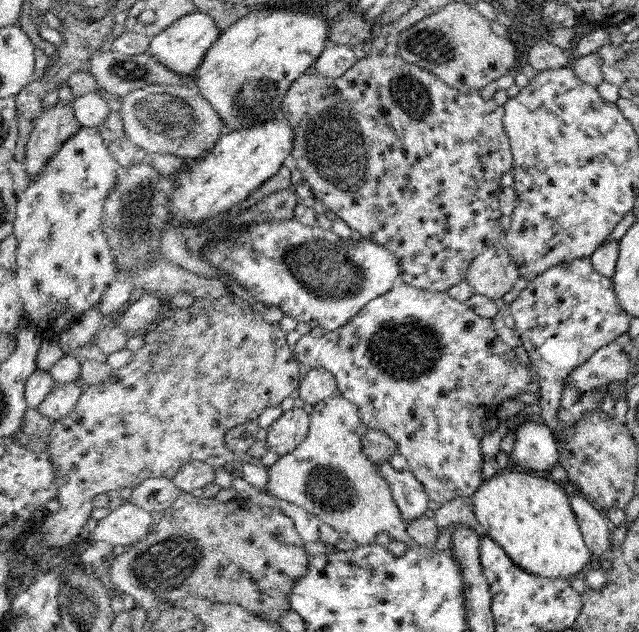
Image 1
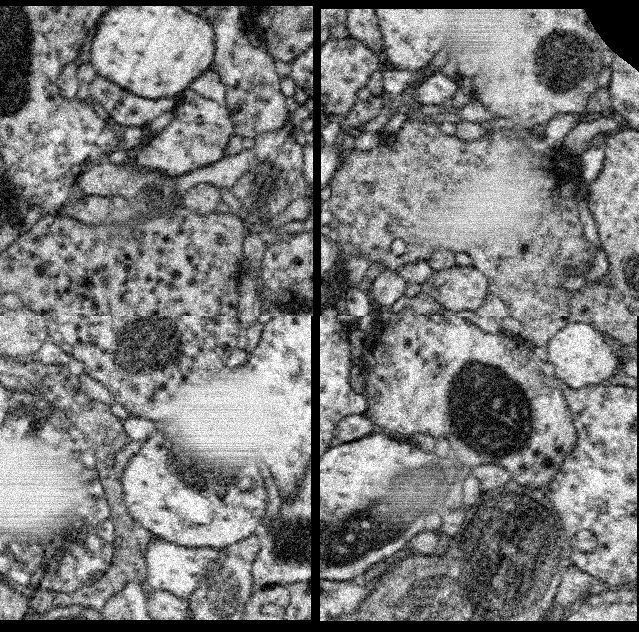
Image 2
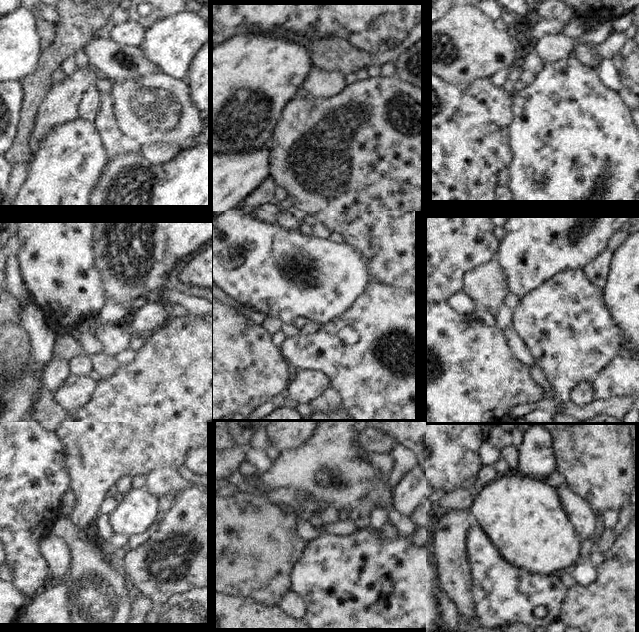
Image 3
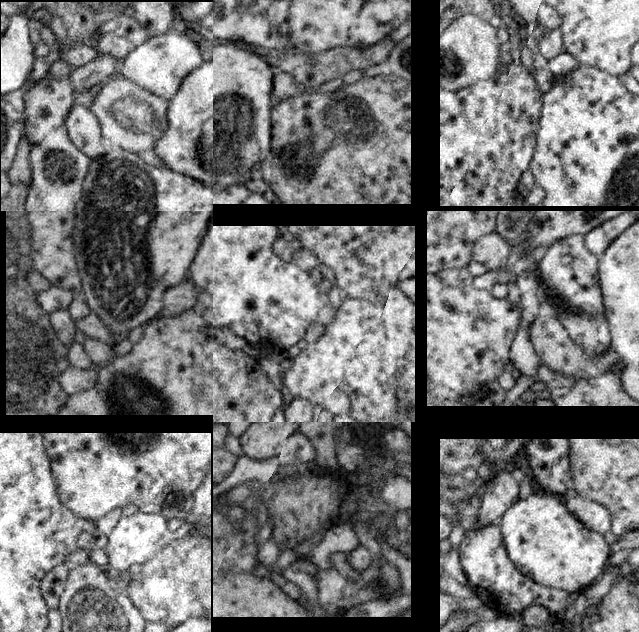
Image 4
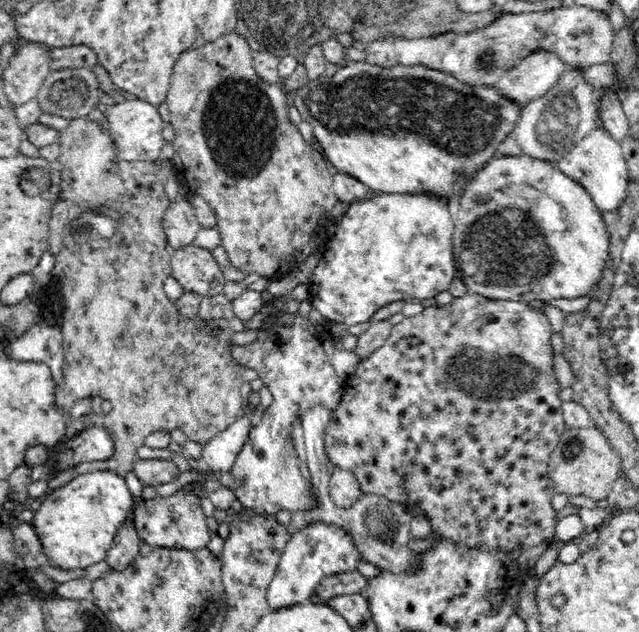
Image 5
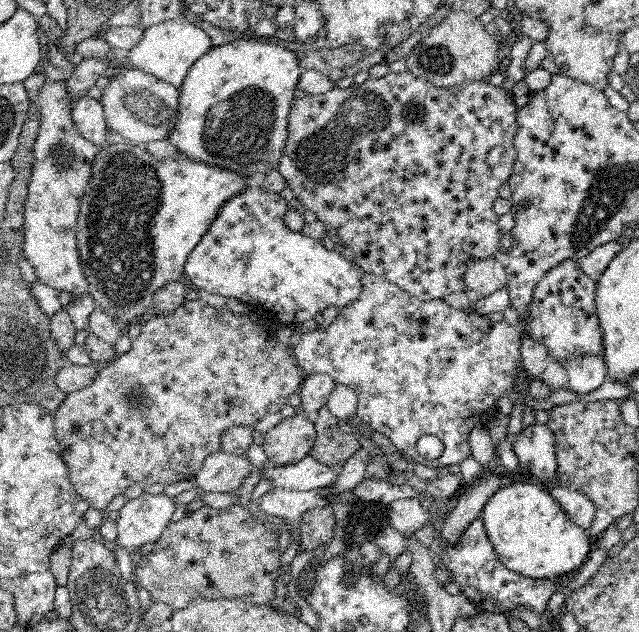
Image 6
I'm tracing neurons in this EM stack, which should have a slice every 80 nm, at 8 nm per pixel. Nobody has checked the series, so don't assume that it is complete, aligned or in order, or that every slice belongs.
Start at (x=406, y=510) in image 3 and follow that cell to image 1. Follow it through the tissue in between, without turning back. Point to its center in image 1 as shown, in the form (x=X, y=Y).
(x=411, y=498)

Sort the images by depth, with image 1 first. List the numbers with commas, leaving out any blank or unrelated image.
1, 3, 6, 4, 5, 2

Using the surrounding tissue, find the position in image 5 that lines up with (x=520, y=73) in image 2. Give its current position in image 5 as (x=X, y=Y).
(x=20, y=416)

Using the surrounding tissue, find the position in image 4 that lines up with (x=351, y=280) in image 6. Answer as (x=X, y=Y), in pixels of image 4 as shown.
(x=334, y=304)

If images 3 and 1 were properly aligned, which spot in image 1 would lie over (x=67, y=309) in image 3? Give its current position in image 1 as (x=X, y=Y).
(x=59, y=305)

